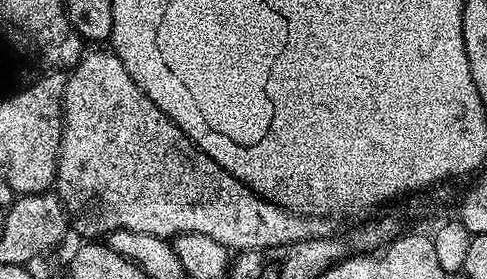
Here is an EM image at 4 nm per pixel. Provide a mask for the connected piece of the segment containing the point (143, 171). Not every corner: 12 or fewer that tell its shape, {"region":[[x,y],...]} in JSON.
{"region":[[126,74],[64,81],[54,192],[80,238],[333,235],[257,196]]}

